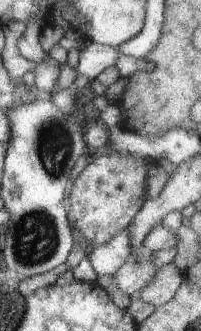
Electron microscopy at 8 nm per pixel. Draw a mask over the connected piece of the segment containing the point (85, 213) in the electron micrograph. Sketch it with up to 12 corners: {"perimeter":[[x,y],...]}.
{"perimeter":[[99,152],[72,183],[68,220],[107,244],[148,205],[148,164]]}

